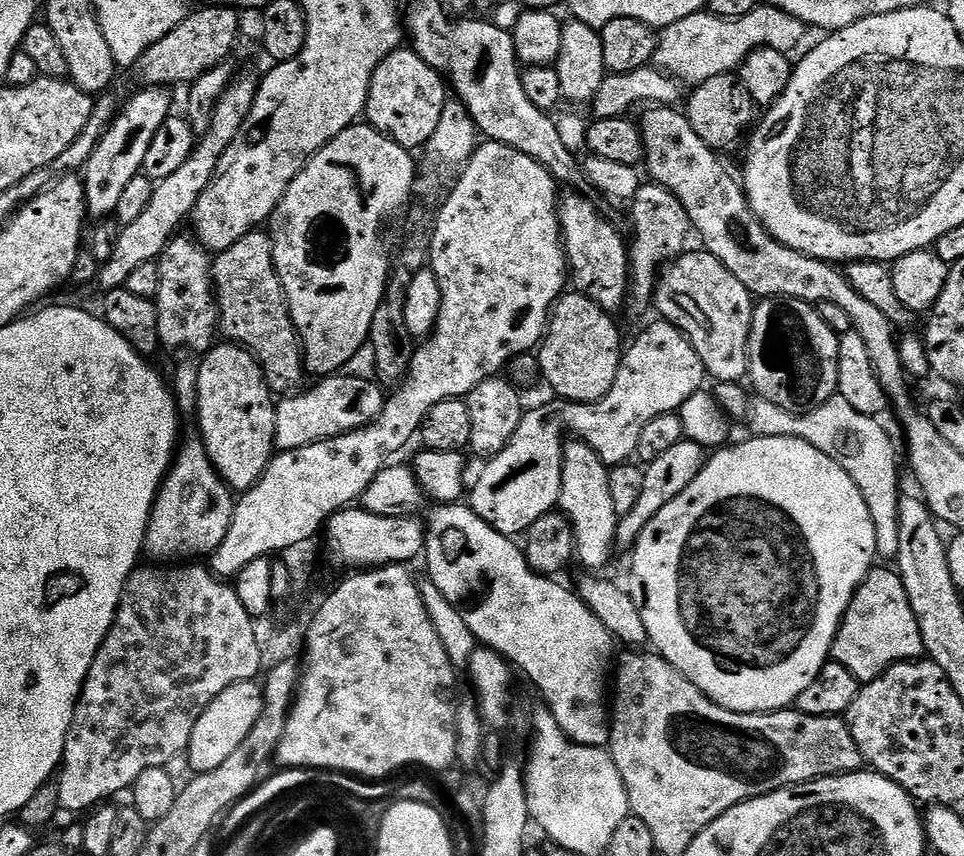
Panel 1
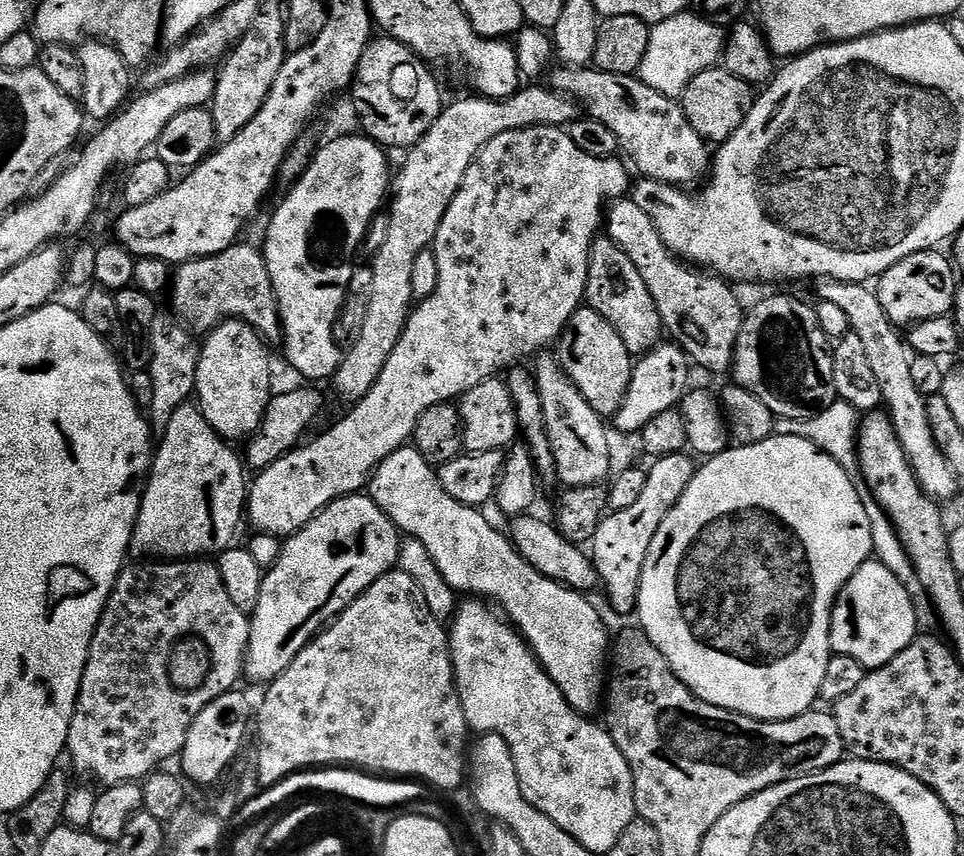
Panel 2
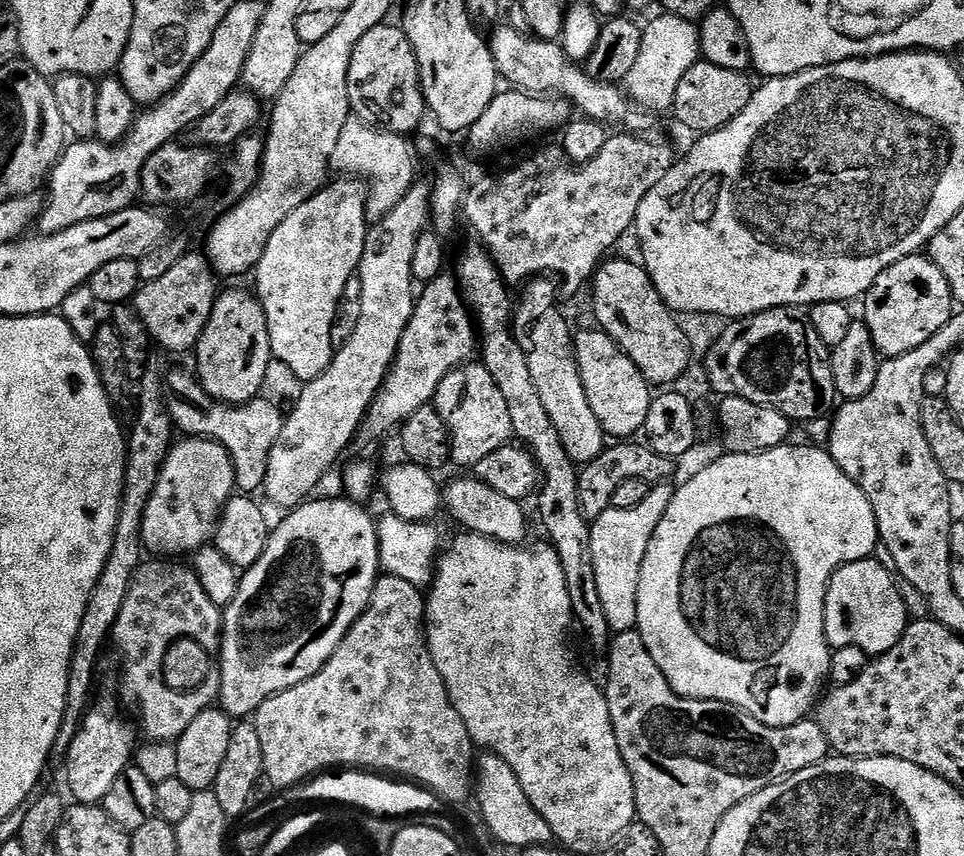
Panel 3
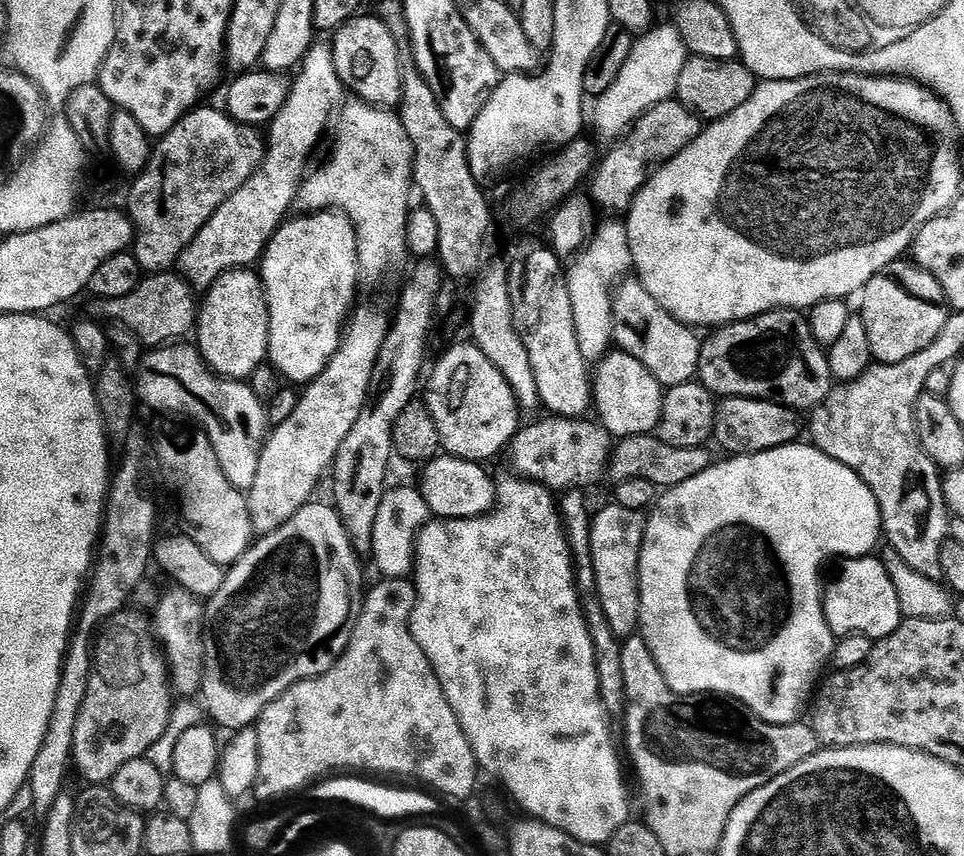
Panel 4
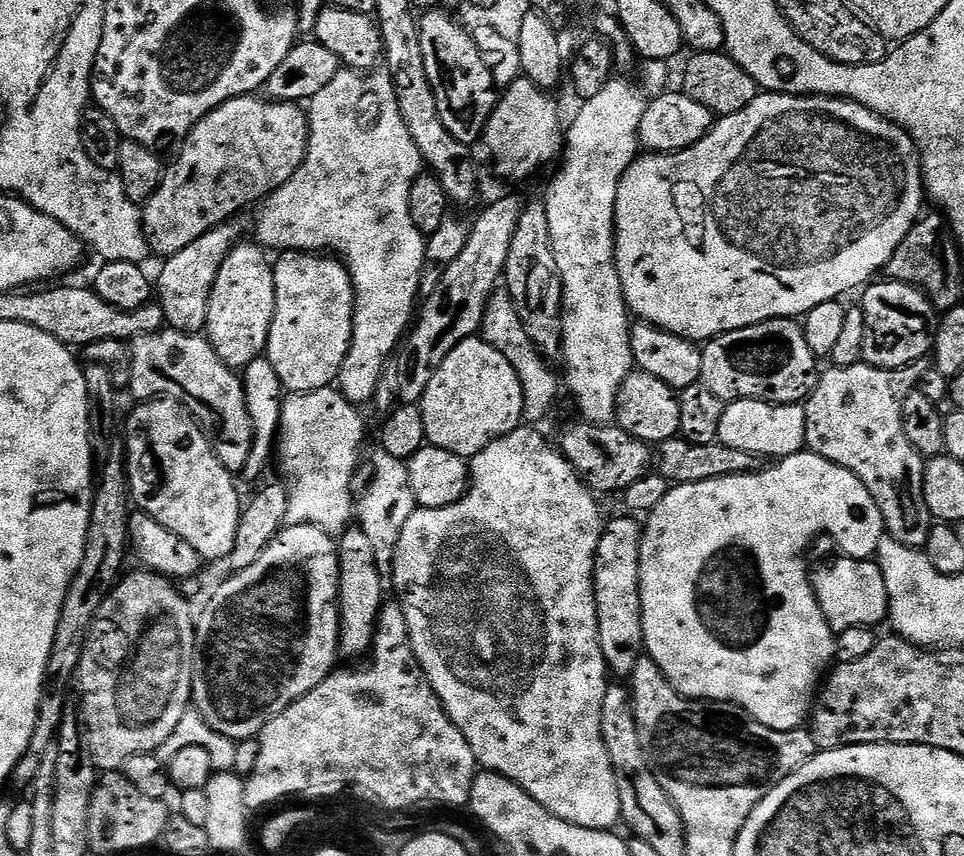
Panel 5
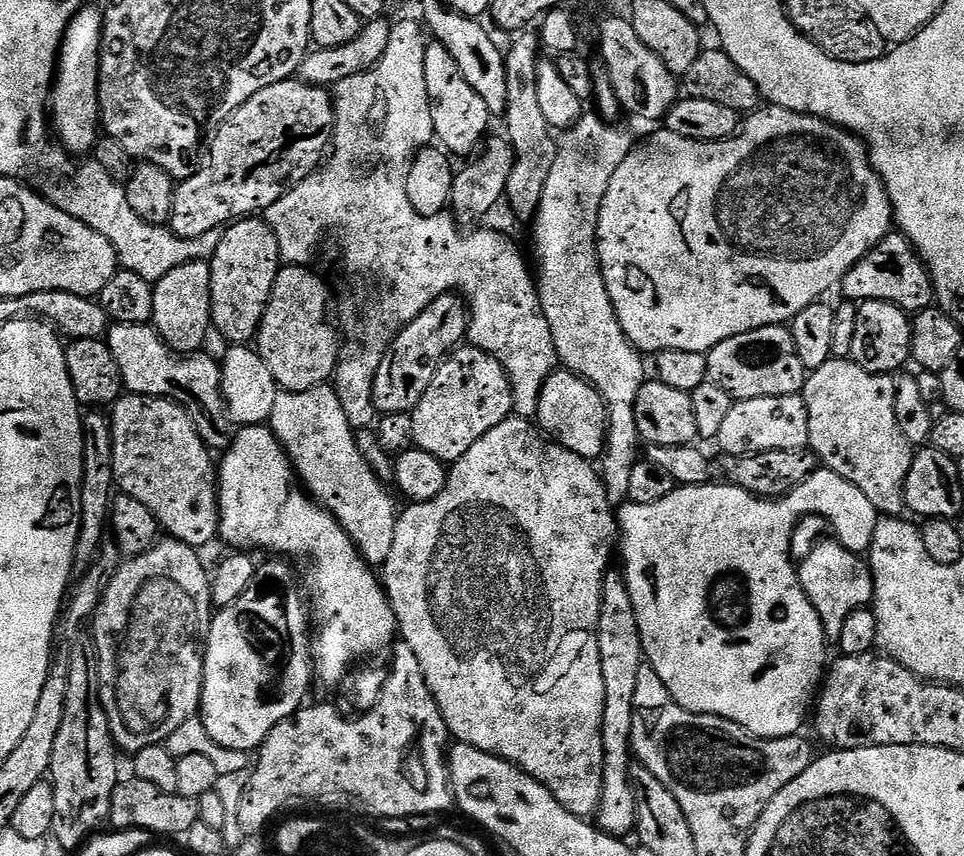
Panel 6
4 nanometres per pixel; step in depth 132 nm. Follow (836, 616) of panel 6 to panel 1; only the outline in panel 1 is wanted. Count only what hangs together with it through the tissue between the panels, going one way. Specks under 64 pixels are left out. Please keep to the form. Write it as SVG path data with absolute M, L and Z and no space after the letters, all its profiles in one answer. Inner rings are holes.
M873 567L862 581L860 589L852 595L832 643L831 659L846 666L846 670L861 682L877 680L890 666L924 656L918 618L914 618L914 610L910 610L906 586L902 586L899 571L888 568Z

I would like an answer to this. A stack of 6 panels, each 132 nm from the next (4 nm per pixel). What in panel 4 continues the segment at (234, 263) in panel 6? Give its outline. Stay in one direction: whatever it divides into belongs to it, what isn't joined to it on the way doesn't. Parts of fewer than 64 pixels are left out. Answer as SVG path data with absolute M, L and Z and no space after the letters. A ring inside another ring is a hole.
M234 268L203 293L195 336L200 355L217 376L225 380L247 381L259 370L268 360L268 300L264 297L264 282L255 271Z

